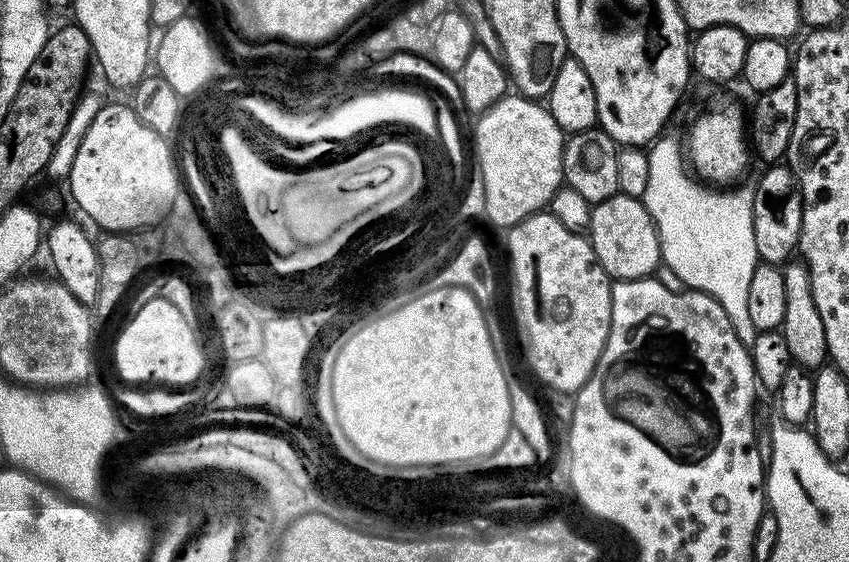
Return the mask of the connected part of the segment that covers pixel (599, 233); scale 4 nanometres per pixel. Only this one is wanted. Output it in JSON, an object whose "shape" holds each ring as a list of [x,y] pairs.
{"shape":[[[617,194],[595,205],[587,235],[598,262],[613,281],[645,279],[661,263],[660,239],[643,199]]]}

